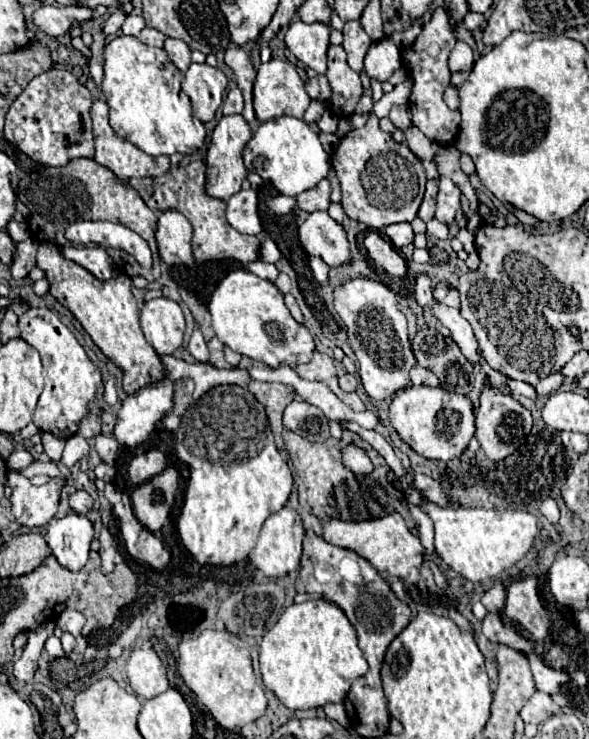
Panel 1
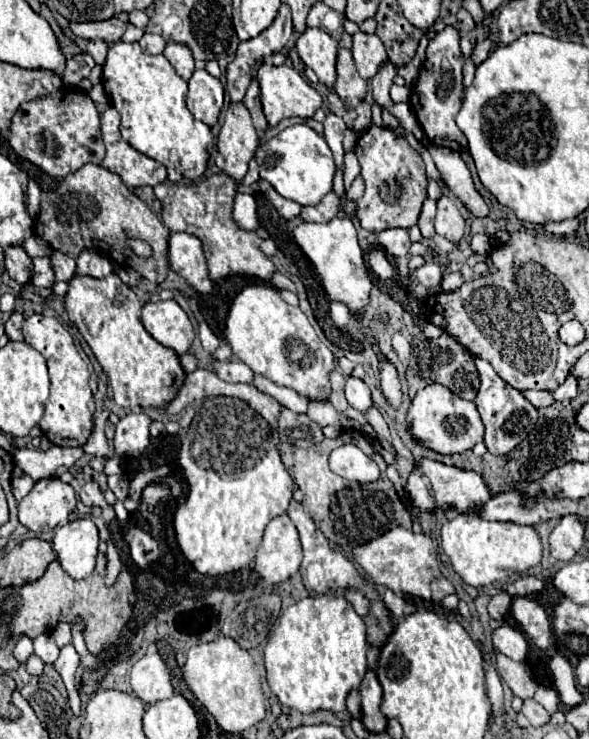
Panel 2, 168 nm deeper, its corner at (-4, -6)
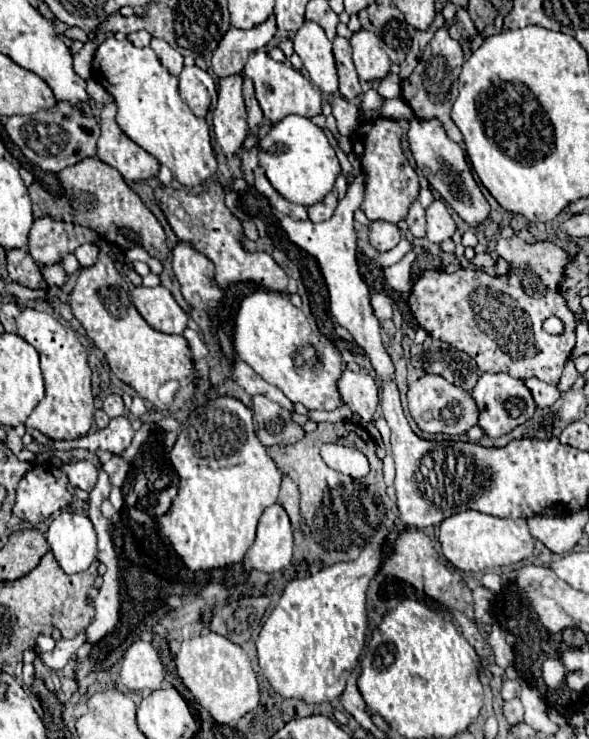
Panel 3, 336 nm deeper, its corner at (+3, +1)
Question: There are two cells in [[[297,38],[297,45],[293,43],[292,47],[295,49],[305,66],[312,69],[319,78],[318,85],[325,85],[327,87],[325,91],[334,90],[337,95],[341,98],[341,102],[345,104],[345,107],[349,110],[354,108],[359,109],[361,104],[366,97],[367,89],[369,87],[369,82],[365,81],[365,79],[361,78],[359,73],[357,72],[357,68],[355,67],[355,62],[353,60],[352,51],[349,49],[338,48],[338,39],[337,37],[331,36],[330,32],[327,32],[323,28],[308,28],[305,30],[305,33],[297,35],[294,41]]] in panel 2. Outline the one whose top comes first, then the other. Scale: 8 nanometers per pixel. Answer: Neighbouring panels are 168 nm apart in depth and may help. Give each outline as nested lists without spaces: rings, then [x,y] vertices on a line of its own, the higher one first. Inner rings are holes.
[[[308,28],[305,30],[305,33],[297,35],[294,41],[296,40],[296,38],[297,38],[297,45],[293,43],[292,47],[297,51],[296,53],[299,54],[298,56],[300,57],[301,61],[305,63],[305,66],[307,66],[308,68],[310,67],[310,69],[314,71],[315,75],[317,75],[317,77],[319,78],[318,85],[319,86],[325,85],[325,87],[327,87],[325,91],[334,90],[335,82],[337,79],[336,73],[336,58],[338,54],[337,37],[331,36],[330,32],[327,32],[323,28]]]
[[[338,48],[336,58],[337,79],[334,91],[349,110],[359,109],[366,97],[369,82],[361,78],[355,67],[352,51]]]

